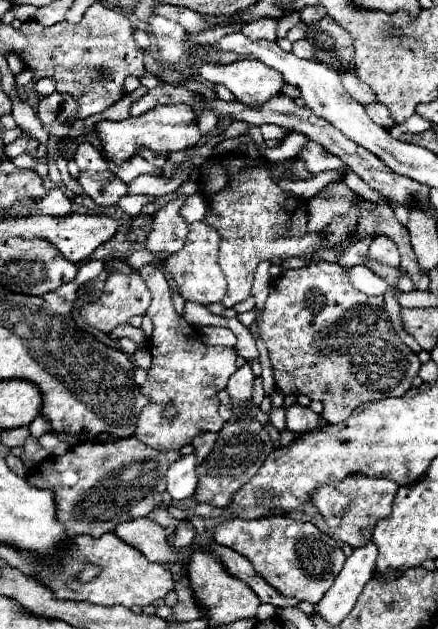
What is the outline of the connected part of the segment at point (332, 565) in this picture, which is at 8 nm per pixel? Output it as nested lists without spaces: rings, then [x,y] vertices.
[[[289,516],[223,520],[215,528],[215,542],[245,556],[253,564],[257,574],[263,576],[267,584],[271,584],[283,596],[295,596],[297,600],[309,602],[321,600],[345,562],[345,554],[335,538],[323,534],[309,522],[297,522]]]

